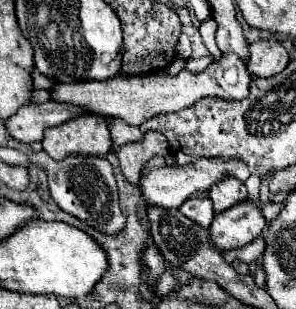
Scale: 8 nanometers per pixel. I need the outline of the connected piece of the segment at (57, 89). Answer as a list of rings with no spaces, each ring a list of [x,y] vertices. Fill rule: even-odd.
[[[223,53],[219,61],[215,61],[201,73],[181,71],[175,77],[171,77],[169,73],[149,73],[135,77],[115,75],[105,81],[87,81],[77,85],[55,83],[51,87],[51,101],[65,101],[65,105],[77,105],[93,115],[101,115],[107,119],[115,117],[127,121],[129,125],[141,125],[145,119],[159,113],[185,111],[203,97],[241,101],[249,95],[249,87],[251,87],[251,73],[247,71],[247,65],[235,53]]]

